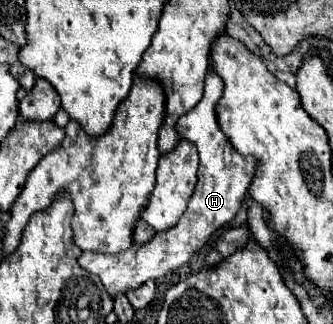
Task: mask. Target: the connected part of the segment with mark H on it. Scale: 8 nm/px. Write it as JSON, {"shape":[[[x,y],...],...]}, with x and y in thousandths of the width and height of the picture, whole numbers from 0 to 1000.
{"shape":[[[622,225],[616,244],[616,293],[610,306],[550,361],[538,361],[526,398],[544,429],[574,435],[592,466],[598,466],[598,534],[592,534],[592,571],[586,590],[568,614],[568,633],[556,657],[544,664],[538,688],[502,713],[465,719],[441,750],[429,756],[393,756],[393,769],[345,781],[345,787],[315,787],[315,781],[285,781],[285,775],[249,775],[243,793],[231,799],[237,818],[285,843],[315,892],[345,917],[351,904],[375,904],[381,892],[405,892],[429,880],[441,861],[477,861],[526,830],[538,830],[550,812],[574,799],[586,775],[598,775],[622,738],[676,688],[688,688],[706,657],[724,639],[724,614],[742,596],[748,565],[760,559],[766,522],[772,522],[772,485],[760,478],[718,478],[706,454],[688,441],[676,410],[658,392],[646,324],[664,306],[670,287],[670,244],[658,244],[652,225]]]}

